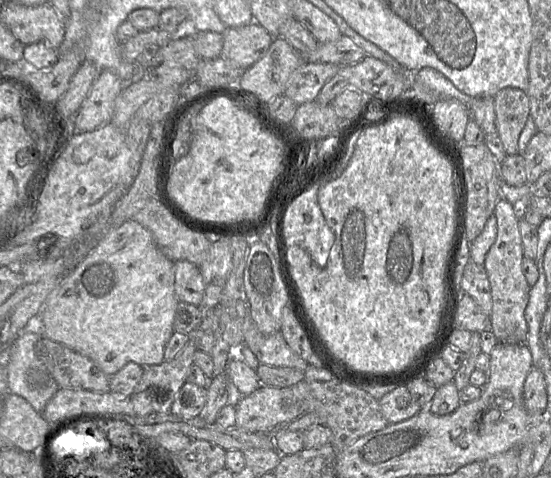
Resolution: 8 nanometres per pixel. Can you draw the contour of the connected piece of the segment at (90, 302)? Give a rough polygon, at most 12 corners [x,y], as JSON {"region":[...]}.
{"region":[[134,219],[47,296],[41,334],[112,376],[164,361],[174,261]]}

